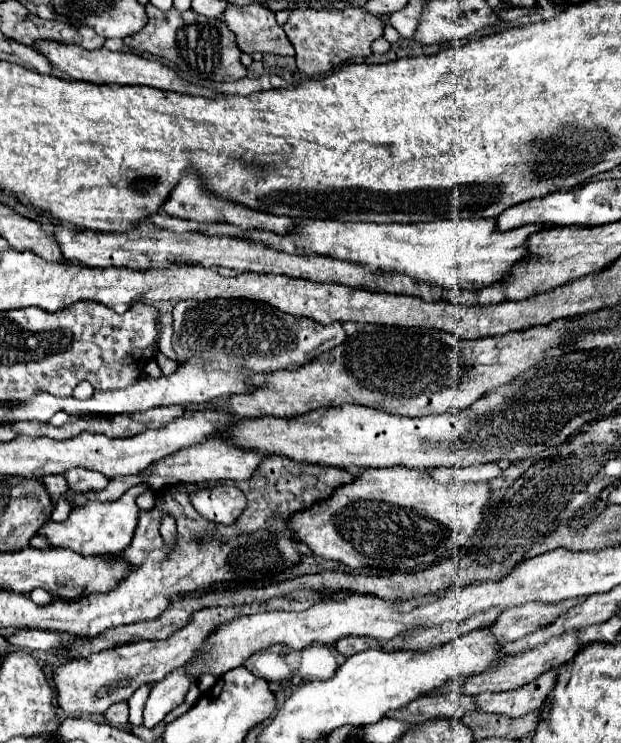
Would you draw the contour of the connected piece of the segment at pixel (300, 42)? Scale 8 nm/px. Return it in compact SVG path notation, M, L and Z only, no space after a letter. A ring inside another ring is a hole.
M363 9L345 11L293 11L283 25L289 41L295 47L295 59L301 73L315 77L325 75L331 69L353 57L371 55L371 43L383 35L383 23Z

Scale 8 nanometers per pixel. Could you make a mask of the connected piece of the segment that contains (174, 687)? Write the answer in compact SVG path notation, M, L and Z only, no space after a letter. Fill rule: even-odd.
M177 669L171 675L167 675L163 681L155 683L153 691L149 693L149 699L145 703L143 725L155 727L159 721L163 721L163 717L171 709L175 709L177 705L183 703L189 685L191 685L191 679L183 669Z

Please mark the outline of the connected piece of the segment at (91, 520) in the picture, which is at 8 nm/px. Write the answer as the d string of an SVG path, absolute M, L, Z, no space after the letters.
M145 483L131 487L127 493L123 493L121 499L111 501L111 503L99 503L99 501L89 501L85 507L77 507L71 511L71 515L57 523L57 521L47 521L39 533L45 535L49 539L49 543L53 547L69 547L85 557L111 557L111 555L119 555L125 551L125 547L129 547L133 533L137 529L139 523L139 513L141 509L137 507L135 499L149 491L151 487L147 487Z

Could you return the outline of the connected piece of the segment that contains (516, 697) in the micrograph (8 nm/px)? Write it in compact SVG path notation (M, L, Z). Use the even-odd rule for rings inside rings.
M549 669L539 679L503 693L481 693L475 695L475 711L479 713L497 713L505 717L523 717L531 711L543 707L547 695L551 693L557 679L557 671Z

